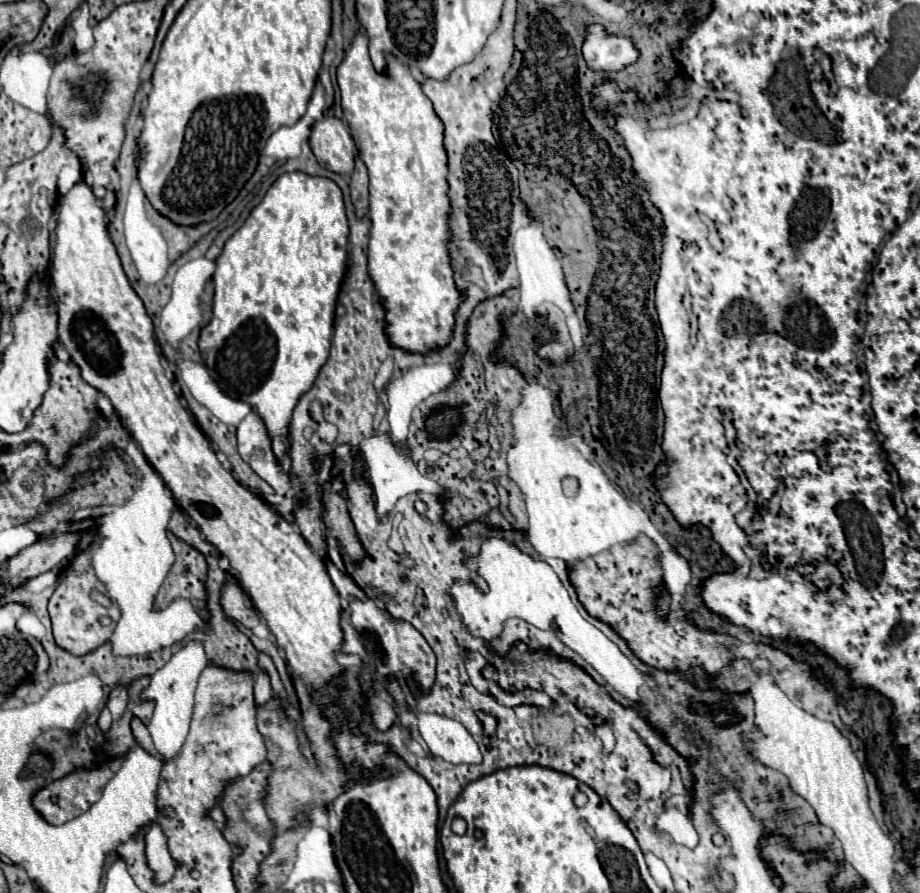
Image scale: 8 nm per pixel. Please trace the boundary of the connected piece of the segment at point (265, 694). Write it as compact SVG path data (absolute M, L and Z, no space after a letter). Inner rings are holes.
M257 671L255 675L255 701L257 705L265 703L271 699L271 681L265 671Z

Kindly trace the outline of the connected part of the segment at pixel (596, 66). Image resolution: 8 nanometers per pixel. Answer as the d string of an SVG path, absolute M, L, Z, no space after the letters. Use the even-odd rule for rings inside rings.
M591 23L583 41L583 59L593 71L623 71L637 63L639 49L631 37L611 35L601 23Z

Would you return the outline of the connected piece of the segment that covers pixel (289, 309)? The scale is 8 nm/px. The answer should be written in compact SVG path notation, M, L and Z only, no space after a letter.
M285 173L271 185L265 199L251 211L251 215L247 217L243 227L225 243L225 247L217 259L217 269L213 275L213 285L215 285L213 317L199 331L201 357L203 357L203 363L205 363L211 379L217 381L219 387L225 393L229 393L233 399L249 403L253 407L253 411L263 419L267 435L271 439L273 455L277 457L279 463L289 459L289 423L291 423L293 409L295 409L299 397L311 389L313 381L317 379L321 365L329 357L331 335L333 335L333 319L335 319L335 307L337 307L337 293L341 287L345 259L347 259L347 237L349 237L349 225L347 225L347 217L345 217L345 205L343 205L341 189L331 179L325 179L325 177L311 177L305 173Z

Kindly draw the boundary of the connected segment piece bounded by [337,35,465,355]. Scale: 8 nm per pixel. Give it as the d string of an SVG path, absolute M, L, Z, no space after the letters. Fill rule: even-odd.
M359 35L353 41L337 69L337 83L341 89L345 119L349 121L359 157L369 171L369 277L375 285L379 303L385 307L385 335L389 345L409 353L429 355L449 345L455 327L455 313L465 299L455 285L449 255L449 243L453 237L449 231L451 199L447 183L449 157L443 147L445 127L441 125L433 103L423 93L421 83L405 65L387 57L389 75L379 75L373 69L367 43L367 35Z

